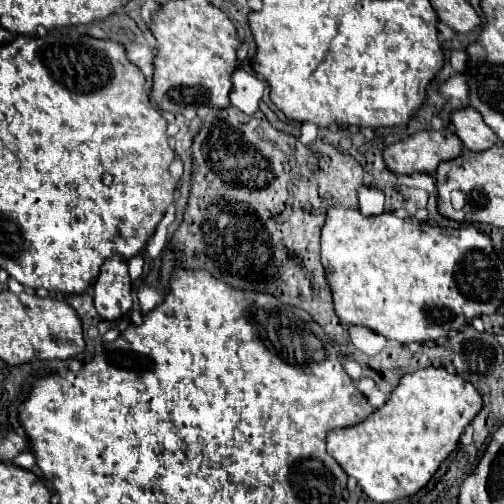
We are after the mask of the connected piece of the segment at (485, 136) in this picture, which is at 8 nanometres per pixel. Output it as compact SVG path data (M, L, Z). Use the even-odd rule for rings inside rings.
M462 107L450 113L450 123L468 151L484 151L498 143L494 131L488 129L480 113L476 113L472 107Z

